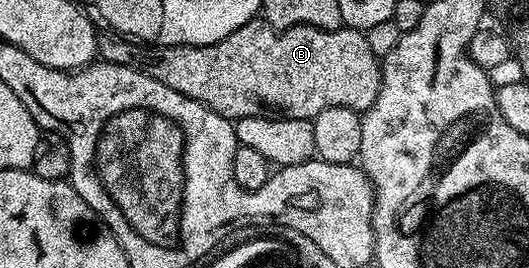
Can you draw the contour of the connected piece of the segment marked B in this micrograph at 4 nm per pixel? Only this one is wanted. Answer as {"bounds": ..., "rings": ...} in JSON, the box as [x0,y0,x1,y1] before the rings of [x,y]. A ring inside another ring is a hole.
{"bounds":[97,18,382,121],"rings":[[[254,18],[248,20],[243,27],[235,30],[231,34],[227,34],[227,38],[223,38],[214,44],[207,46],[191,46],[190,44],[176,44],[175,46],[149,46],[134,42],[132,39],[126,38],[120,34],[98,35],[97,38],[97,56],[104,63],[118,64],[119,66],[127,66],[128,68],[139,68],[146,72],[151,78],[155,78],[155,82],[163,82],[163,86],[171,86],[171,90],[175,90],[179,94],[183,94],[187,98],[191,98],[195,102],[199,102],[205,108],[209,108],[215,114],[225,116],[228,120],[238,121],[245,116],[264,116],[267,110],[273,114],[290,116],[291,118],[299,118],[300,120],[312,120],[318,116],[323,110],[331,110],[331,106],[347,106],[351,110],[364,113],[375,102],[375,98],[381,89],[381,69],[382,61],[371,50],[371,46],[367,46],[367,38],[365,32],[356,28],[346,28],[344,26],[328,32],[322,28],[312,28],[310,24],[296,24],[294,28],[282,28],[280,30],[272,28],[270,24],[266,24],[264,19]]]}

